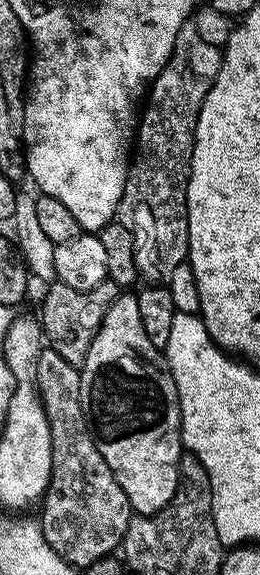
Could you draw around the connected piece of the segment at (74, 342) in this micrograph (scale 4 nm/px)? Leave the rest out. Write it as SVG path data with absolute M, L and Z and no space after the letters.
M108 280L100 282L90 290L67 288L67 284L59 281L54 281L52 285L53 287L46 292L45 299L41 302L41 314L39 313L44 341L48 349L59 352L63 360L80 368L85 363L91 340L103 324L103 316L107 308L117 299L119 287Z

